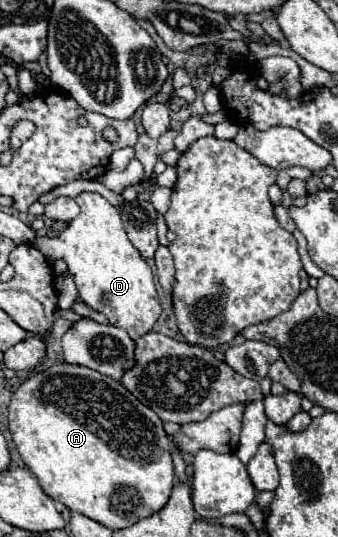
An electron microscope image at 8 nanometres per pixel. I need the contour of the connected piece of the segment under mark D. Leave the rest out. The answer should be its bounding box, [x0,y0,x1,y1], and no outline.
[34,192,160,340]

